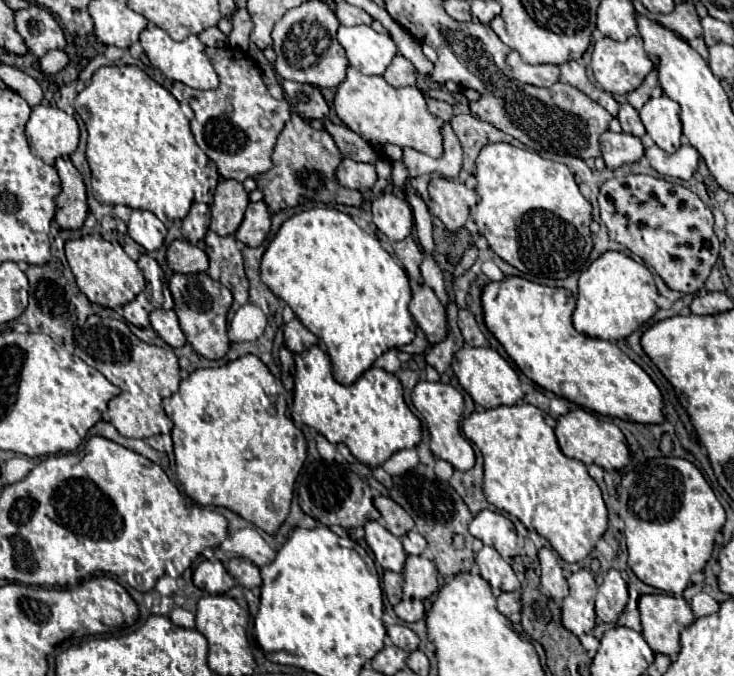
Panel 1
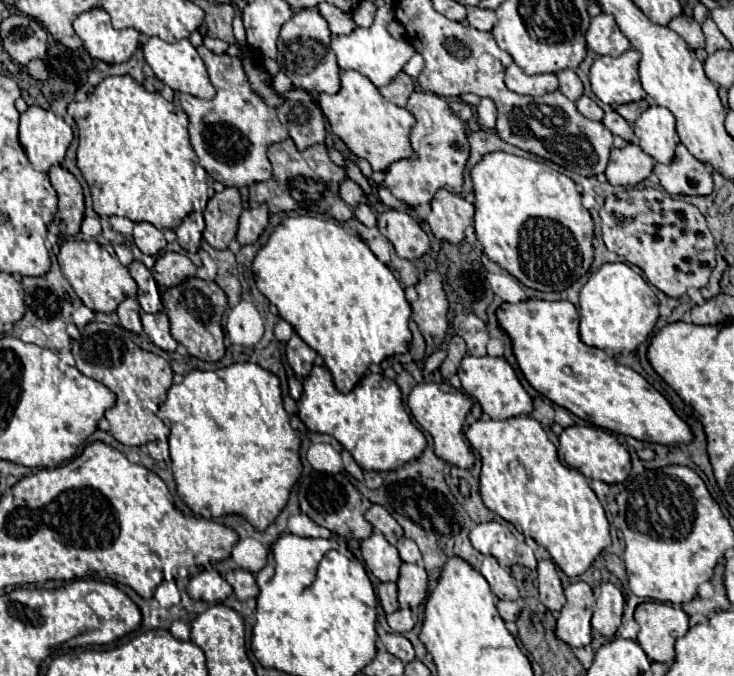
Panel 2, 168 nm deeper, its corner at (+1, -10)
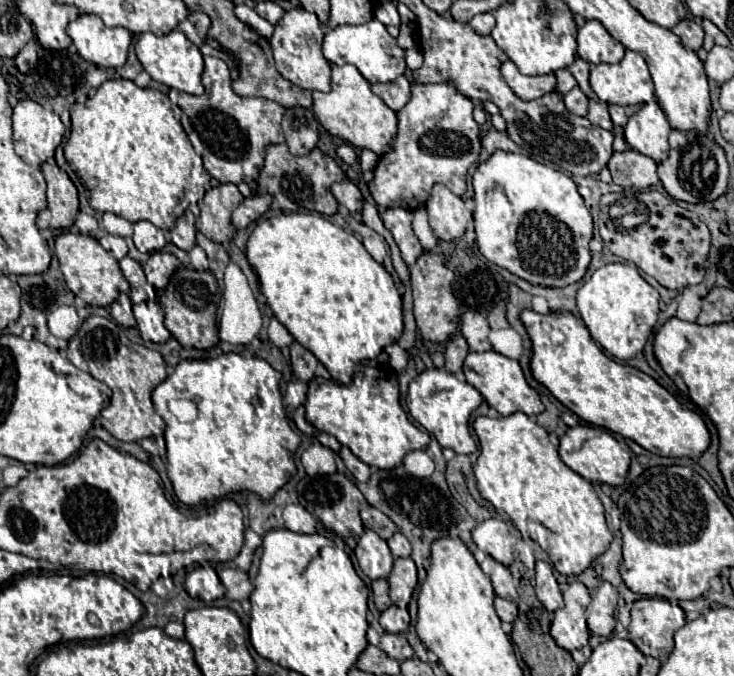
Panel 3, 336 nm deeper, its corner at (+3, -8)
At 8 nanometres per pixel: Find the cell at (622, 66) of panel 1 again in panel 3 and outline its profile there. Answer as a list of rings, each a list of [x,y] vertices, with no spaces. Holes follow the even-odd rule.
[[[626,50],[618,64],[592,64],[590,84],[596,96],[608,104],[644,104],[654,100],[654,84],[644,58]]]

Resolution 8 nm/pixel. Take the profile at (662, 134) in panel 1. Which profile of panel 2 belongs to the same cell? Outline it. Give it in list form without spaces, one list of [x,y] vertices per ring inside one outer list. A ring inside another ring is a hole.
[[[650,106],[642,112],[642,116],[634,124],[634,132],[638,138],[638,146],[652,156],[660,164],[670,164],[676,144],[678,132],[674,116],[668,108]]]

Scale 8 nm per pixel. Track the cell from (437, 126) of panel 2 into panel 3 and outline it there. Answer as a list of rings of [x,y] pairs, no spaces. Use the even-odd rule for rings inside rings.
[[[450,82],[412,84],[408,104],[398,112],[398,136],[390,150],[378,158],[374,180],[368,184],[372,198],[384,208],[422,208],[434,184],[444,184],[456,196],[466,192],[468,168],[480,154],[480,126],[472,116],[474,104]]]

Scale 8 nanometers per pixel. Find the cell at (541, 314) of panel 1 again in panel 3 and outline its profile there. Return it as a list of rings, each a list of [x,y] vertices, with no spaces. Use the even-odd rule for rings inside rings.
[[[524,310],[520,320],[532,338],[534,354],[530,366],[534,378],[582,420],[630,438],[656,456],[698,460],[710,446],[710,432],[700,414],[682,408],[652,376],[608,358],[596,346],[580,318],[570,312],[538,314],[534,310]],[[552,330],[564,334],[564,340],[554,342]]]

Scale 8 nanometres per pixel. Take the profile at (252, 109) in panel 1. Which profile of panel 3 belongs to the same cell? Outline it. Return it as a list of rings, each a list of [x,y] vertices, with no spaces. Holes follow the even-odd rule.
[[[206,56],[204,62],[202,84],[206,92],[202,96],[180,94],[178,104],[182,108],[182,126],[212,178],[220,180],[222,184],[252,184],[264,164],[266,146],[284,142],[280,128],[284,108],[268,98],[244,98],[234,94],[230,86],[230,70],[224,60]]]

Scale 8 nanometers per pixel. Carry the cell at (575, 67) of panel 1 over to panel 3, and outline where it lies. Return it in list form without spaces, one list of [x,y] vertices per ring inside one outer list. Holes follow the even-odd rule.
[[[564,68],[564,70],[558,70],[556,72],[556,78],[558,78],[558,84],[556,84],[556,90],[560,92],[560,94],[566,94],[566,92],[570,92],[574,86],[576,86],[576,80],[574,80],[574,76]]]

